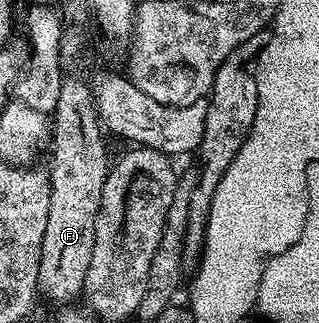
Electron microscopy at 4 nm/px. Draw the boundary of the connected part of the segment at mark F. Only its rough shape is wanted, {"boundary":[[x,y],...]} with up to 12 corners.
{"boundary":[[92,87],[51,118],[40,295],[82,295],[110,161]]}

